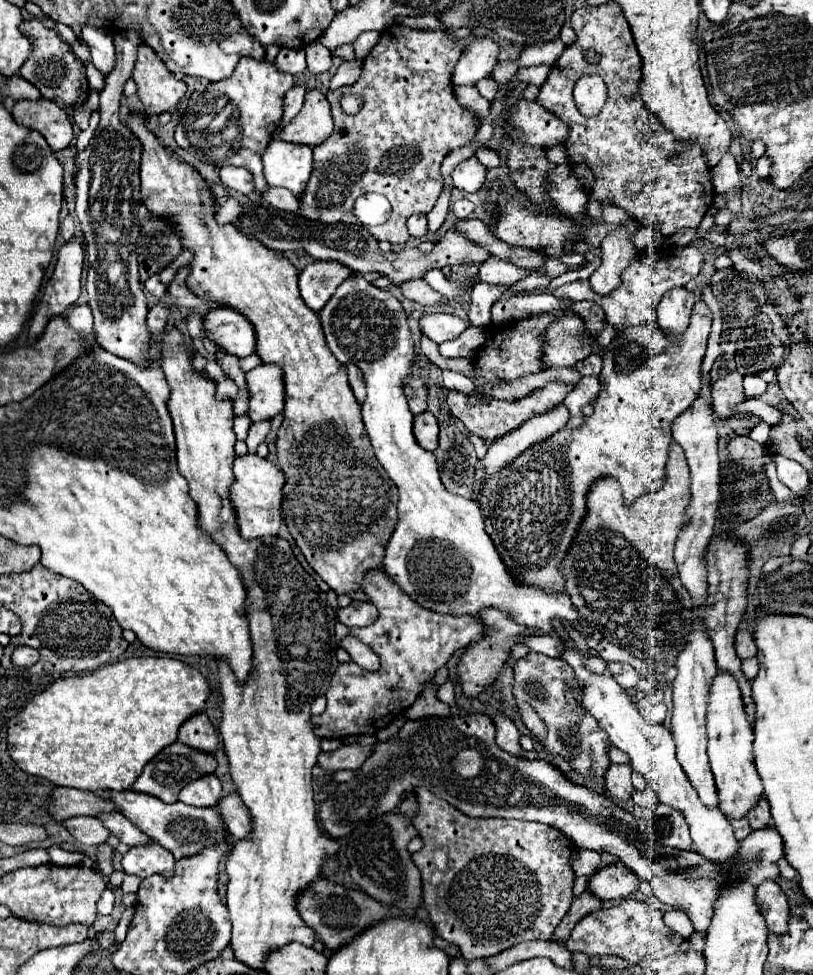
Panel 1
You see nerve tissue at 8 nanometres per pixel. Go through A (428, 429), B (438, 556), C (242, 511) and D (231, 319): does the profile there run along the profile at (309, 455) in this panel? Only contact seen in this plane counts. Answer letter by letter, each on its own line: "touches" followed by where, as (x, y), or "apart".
A: apart
B: touches (387, 475)
C: touches (281, 491)
D: touches (249, 321)

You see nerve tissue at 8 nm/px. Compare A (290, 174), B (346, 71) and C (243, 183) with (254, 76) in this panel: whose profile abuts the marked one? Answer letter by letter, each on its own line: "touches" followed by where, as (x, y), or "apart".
A: touches (262, 162)
B: apart
C: touches (245, 169)

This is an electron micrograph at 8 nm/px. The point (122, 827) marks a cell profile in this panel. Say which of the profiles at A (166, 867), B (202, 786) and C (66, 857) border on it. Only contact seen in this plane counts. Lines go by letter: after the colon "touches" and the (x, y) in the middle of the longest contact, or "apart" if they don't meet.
A: touches (140, 843)
B: apart
C: apart

